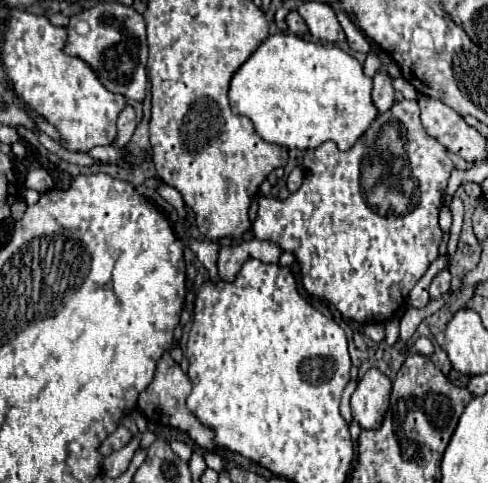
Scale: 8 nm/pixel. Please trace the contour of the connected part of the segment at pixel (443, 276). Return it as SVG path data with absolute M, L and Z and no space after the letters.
M444 268L434 276L434 280L430 284L430 298L440 298L448 290L450 290L450 272L448 272L448 268Z

